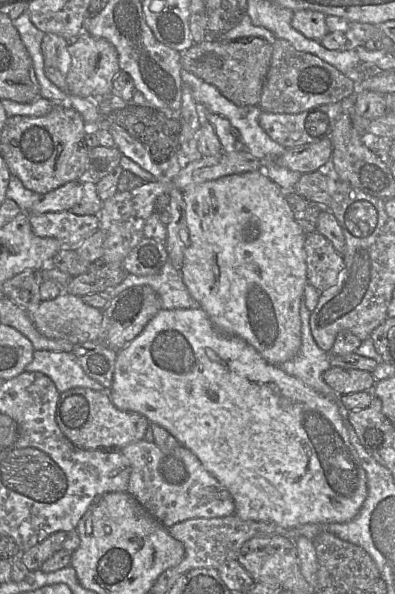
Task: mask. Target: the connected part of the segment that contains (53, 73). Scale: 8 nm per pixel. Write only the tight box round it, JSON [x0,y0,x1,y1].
[41,33,68,92]

